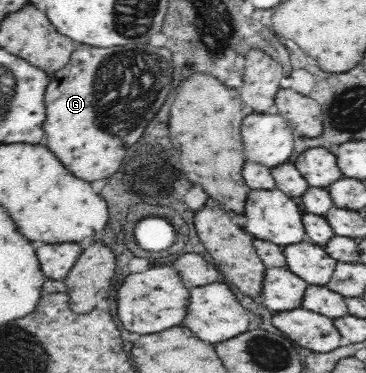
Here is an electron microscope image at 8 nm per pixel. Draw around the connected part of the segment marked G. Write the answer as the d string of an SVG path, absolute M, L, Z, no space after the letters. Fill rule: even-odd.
M80 43L71 54L69 63L50 74L45 92L47 120L45 120L44 144L61 156L63 164L69 164L73 173L88 181L109 178L123 164L127 148L133 146L147 124L157 116L173 88L173 58L167 47L149 48L149 43L129 43L123 46L101 48Z

